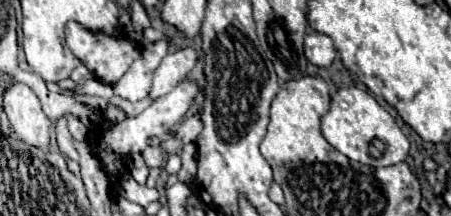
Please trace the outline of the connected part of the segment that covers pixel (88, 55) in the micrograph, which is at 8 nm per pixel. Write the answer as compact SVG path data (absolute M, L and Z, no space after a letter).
M69 20L65 26L65 44L71 50L71 54L77 60L81 60L85 64L85 68L105 86L115 86L119 82L119 78L129 70L133 60L137 60L141 56L141 48L137 46L137 42L131 42L125 34L109 36L109 34L103 34L97 30L89 30L75 20Z

